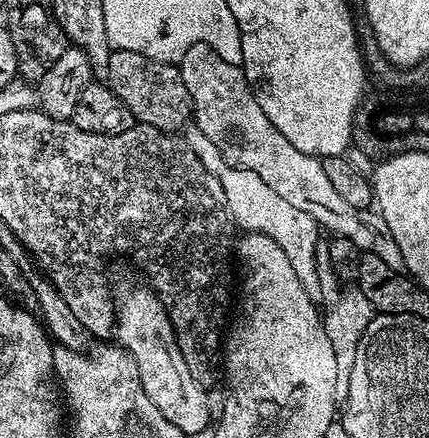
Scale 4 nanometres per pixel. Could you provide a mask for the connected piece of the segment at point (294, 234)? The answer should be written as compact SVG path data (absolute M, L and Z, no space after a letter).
M193 127L188 130L188 133L187 140L191 151L195 151L195 155L201 160L203 167L207 167L207 171L211 171L211 175L215 175L215 179L219 179L219 183L227 195L229 216L240 228L242 225L242 230L262 233L275 239L275 243L279 243L279 247L283 247L283 255L287 255L287 259L291 259L291 267L295 267L295 275L299 275L305 288L310 291L316 290L319 285L319 272L317 273L319 226L317 221L311 219L311 215L307 215L307 211L299 211L293 204L287 203L287 199L279 199L278 193L270 187L268 181L264 181L257 173L252 173L249 169L239 169L237 166L227 163L223 159L223 155L219 155L219 147L215 147L215 143L211 143L211 139L207 139L207 135L203 135L203 131Z

